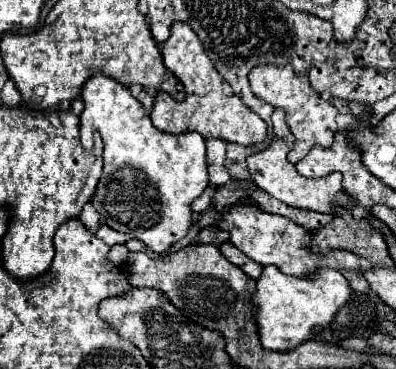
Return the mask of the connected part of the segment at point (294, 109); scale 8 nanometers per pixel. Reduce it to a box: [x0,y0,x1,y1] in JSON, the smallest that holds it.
[250,64,338,164]

